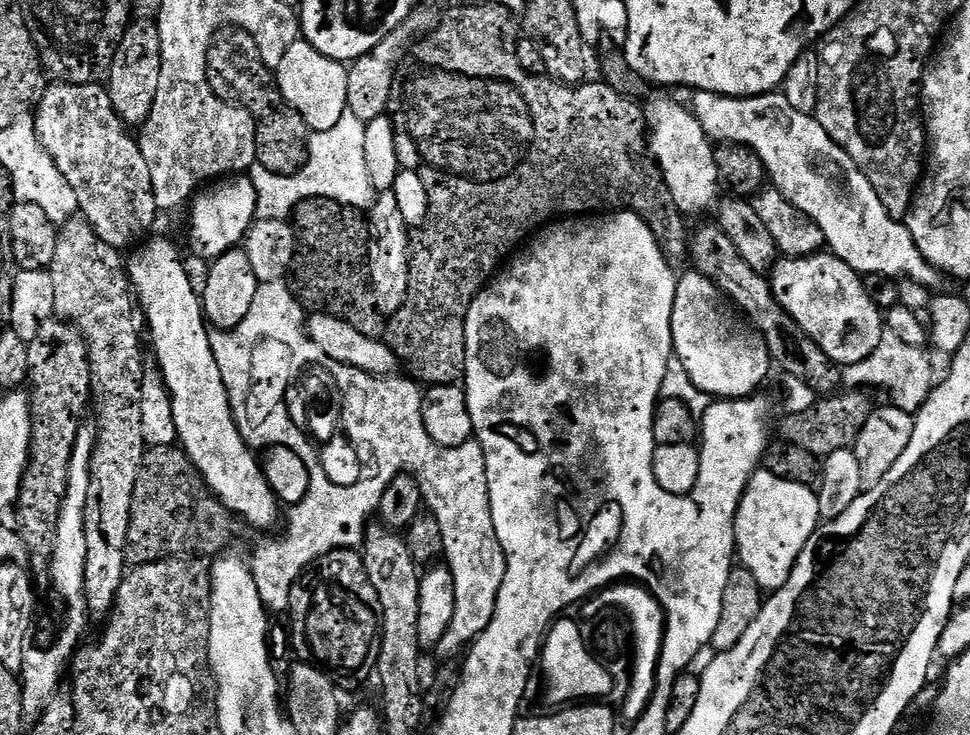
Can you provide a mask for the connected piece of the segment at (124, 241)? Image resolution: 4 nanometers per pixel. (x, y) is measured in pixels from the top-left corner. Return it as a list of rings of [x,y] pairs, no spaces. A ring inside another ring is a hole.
[[[52,82],[49,85],[41,96],[39,93],[34,104],[35,130],[41,144],[74,188],[79,211],[84,219],[90,222],[98,236],[117,250],[133,247],[148,234],[146,232],[160,214],[153,194],[153,183],[150,182],[150,166],[142,155],[139,141],[128,134],[129,129],[114,110],[114,104],[105,85],[65,82]]]

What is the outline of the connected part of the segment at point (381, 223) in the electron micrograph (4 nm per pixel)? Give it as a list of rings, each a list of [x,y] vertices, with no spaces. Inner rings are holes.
[[[381,195],[370,209],[370,243],[368,246],[368,275],[372,292],[380,304],[381,311],[396,312],[408,300],[410,286],[410,225],[398,210],[395,195]]]

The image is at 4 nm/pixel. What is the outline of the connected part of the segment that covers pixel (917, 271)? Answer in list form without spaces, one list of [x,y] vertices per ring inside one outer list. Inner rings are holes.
[[[779,91],[769,92],[763,96],[725,96],[718,92],[696,92],[693,95],[690,110],[698,118],[702,130],[713,141],[726,144],[745,144],[762,158],[765,173],[771,183],[786,194],[786,198],[800,212],[806,214],[818,226],[822,226],[825,245],[832,254],[849,264],[855,272],[874,276],[891,276],[929,282],[938,276],[923,253],[920,252],[907,223],[890,218],[886,206],[882,206],[882,198],[874,190],[874,186],[862,174],[862,170],[850,158],[846,150],[842,150],[822,130],[815,115],[794,110],[790,102]]]

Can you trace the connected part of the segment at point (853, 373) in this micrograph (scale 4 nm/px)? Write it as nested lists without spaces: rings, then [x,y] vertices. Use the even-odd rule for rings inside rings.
[[[889,335],[866,358],[857,364],[849,364],[843,369],[842,380],[848,386],[867,386],[866,384],[877,384],[880,388],[888,391],[888,396],[895,407],[901,408],[903,412],[917,413],[921,406],[928,400],[928,395],[933,390],[932,360],[927,356],[927,351],[918,346],[912,346],[902,342],[902,338]]]

